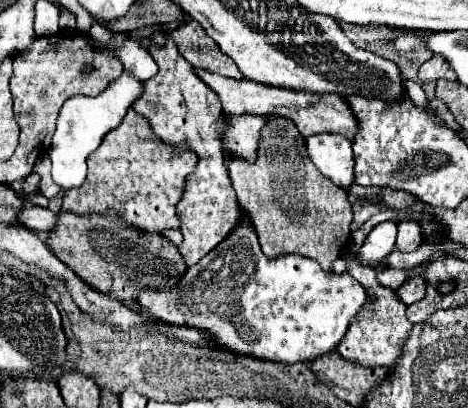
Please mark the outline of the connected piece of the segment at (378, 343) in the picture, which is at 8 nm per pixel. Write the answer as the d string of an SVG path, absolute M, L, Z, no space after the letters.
M355 261L349 263L349 275L353 279L357 279L369 293L369 303L361 309L357 321L349 327L347 335L343 337L343 341L339 343L337 351L341 357L359 363L363 367L385 367L385 369L393 369L393 365L397 365L397 359L401 357L401 349L405 345L405 341L411 335L411 321L405 317L405 309L407 305L395 295L393 289L381 287L377 283L375 271L371 267L359 267Z

